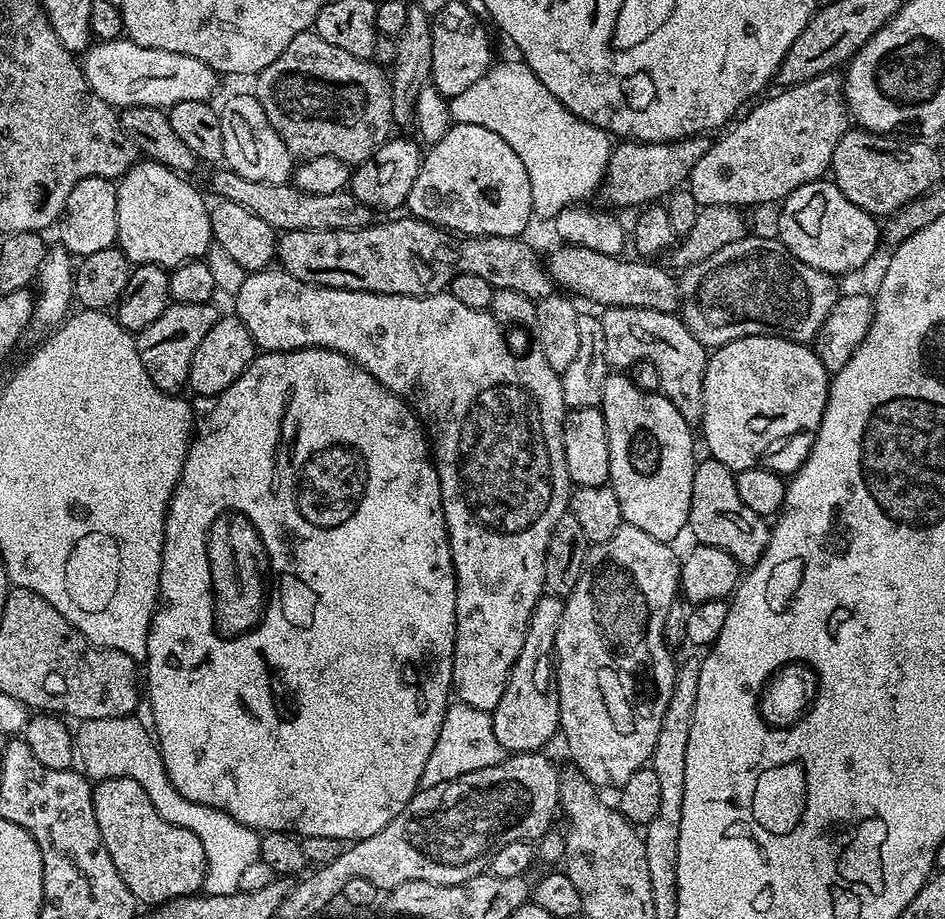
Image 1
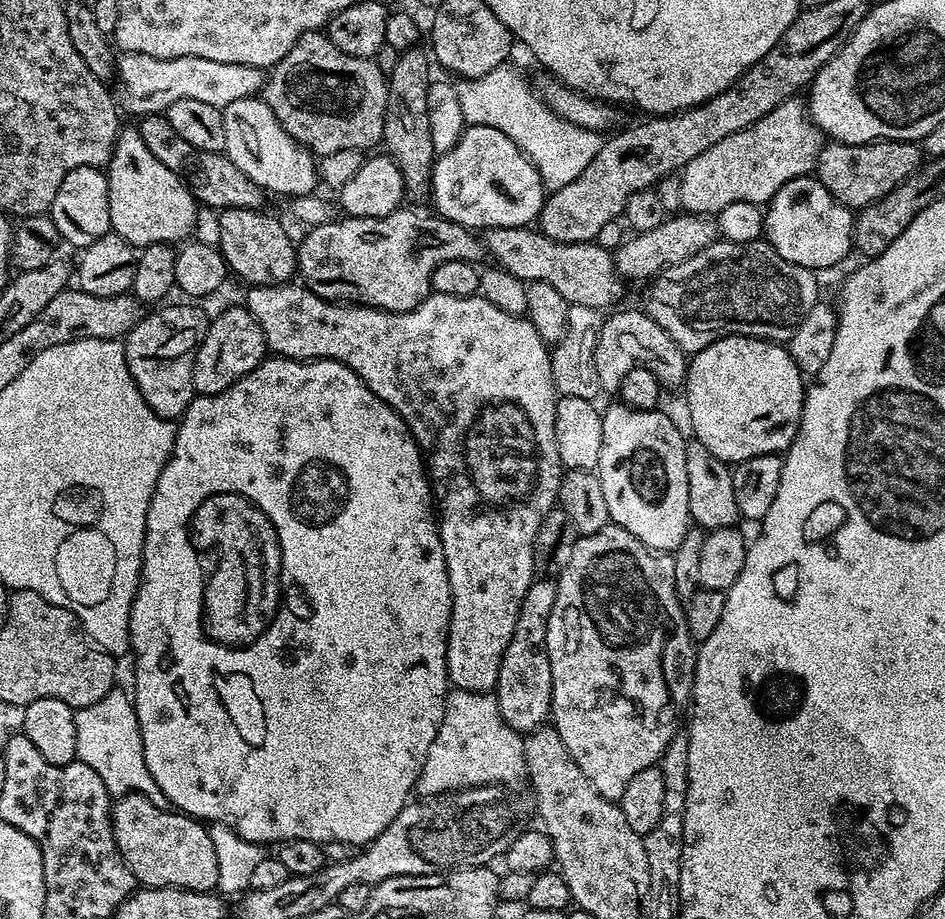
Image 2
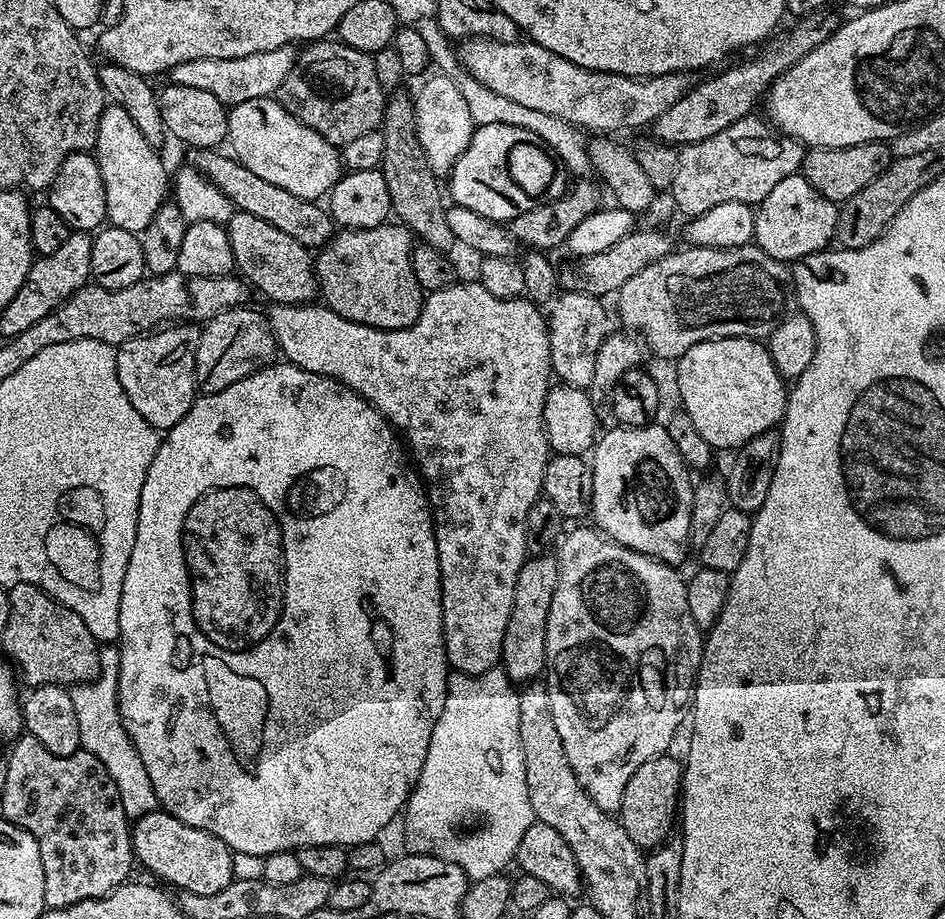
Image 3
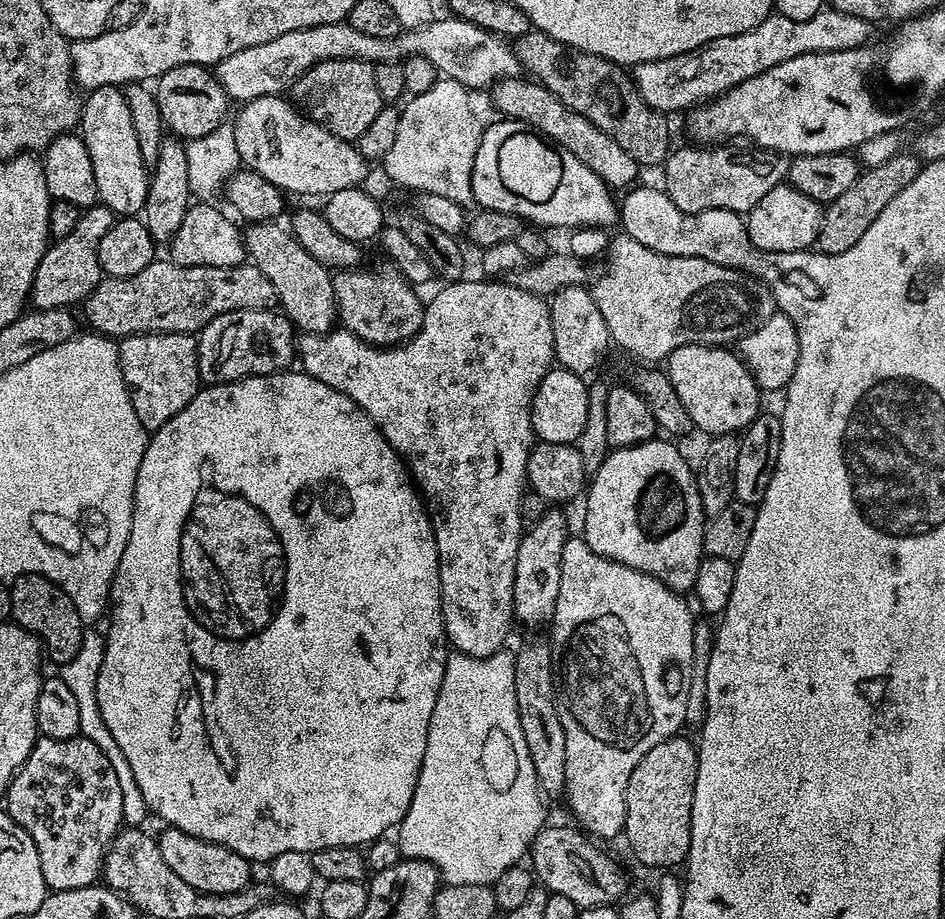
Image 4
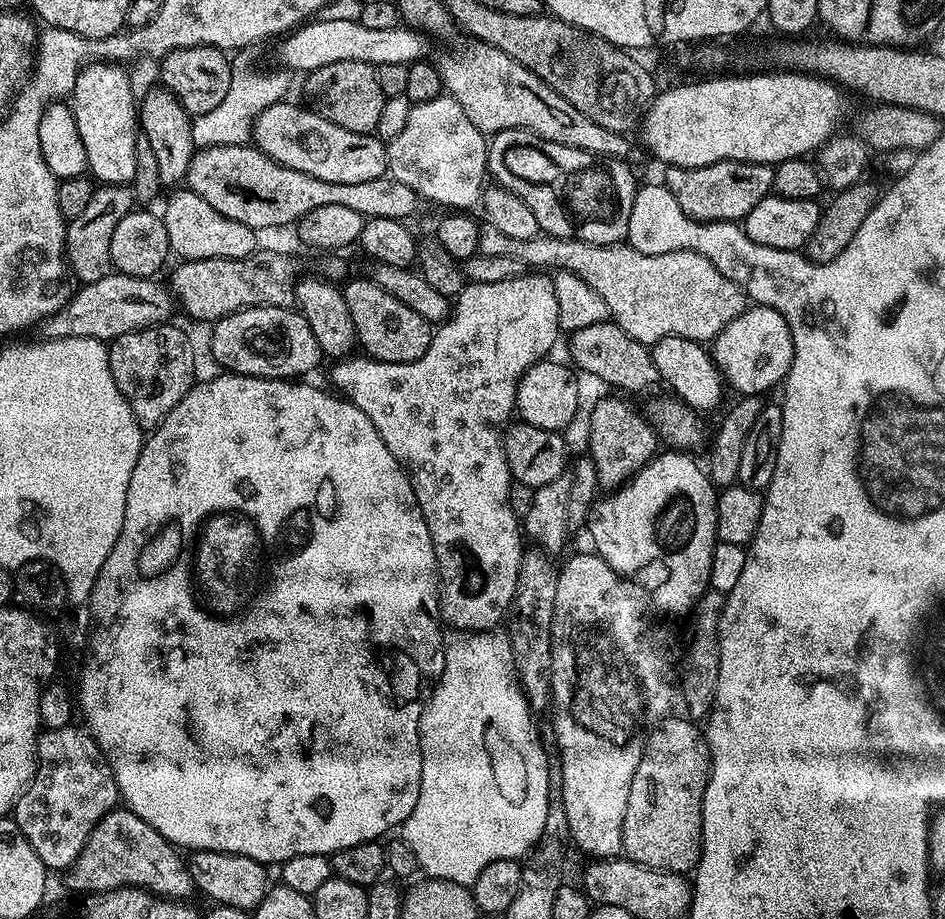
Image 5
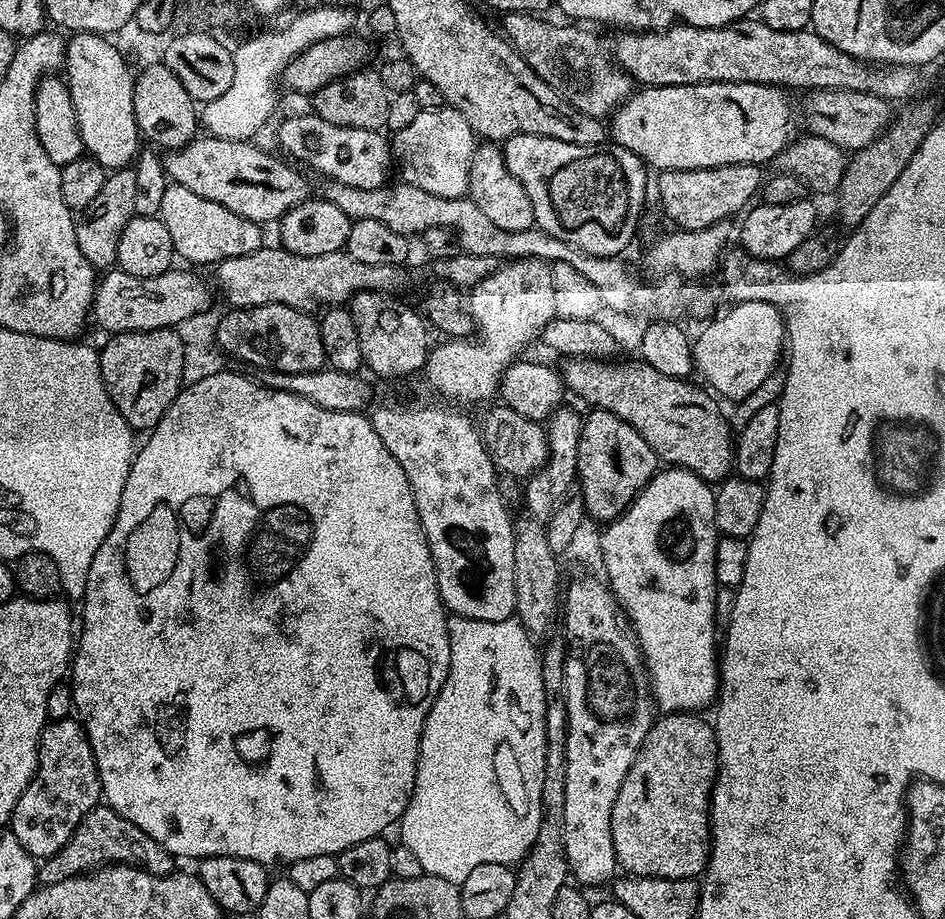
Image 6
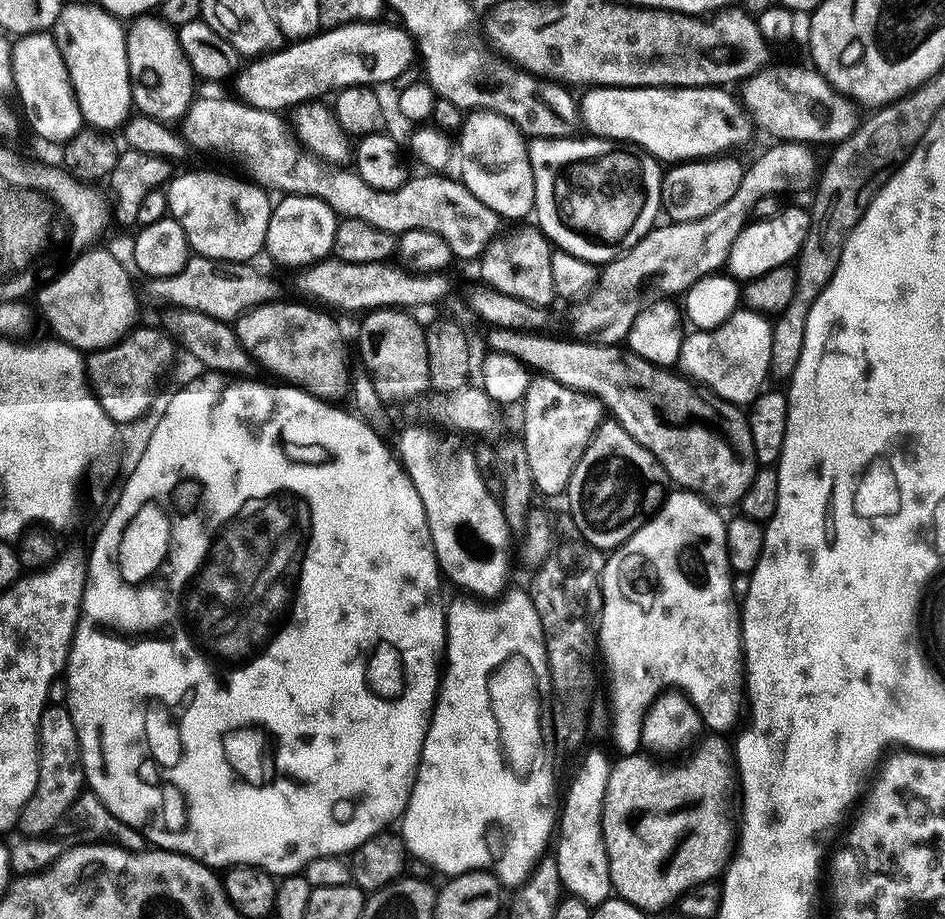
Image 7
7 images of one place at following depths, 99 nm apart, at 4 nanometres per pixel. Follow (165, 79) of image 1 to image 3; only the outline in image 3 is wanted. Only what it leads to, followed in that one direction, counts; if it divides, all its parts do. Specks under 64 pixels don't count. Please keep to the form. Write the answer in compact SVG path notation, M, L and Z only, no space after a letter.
M295 47L266 50L262 54L246 54L246 58L198 58L194 62L182 62L170 73L171 83L178 86L195 86L214 94L226 106L250 102L250 98L262 98L279 93L286 74L298 59Z

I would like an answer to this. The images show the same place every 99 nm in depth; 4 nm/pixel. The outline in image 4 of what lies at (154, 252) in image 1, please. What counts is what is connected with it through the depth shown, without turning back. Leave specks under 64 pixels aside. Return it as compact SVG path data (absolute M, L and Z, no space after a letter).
M116 86L91 89L82 104L78 132L84 137L86 150L90 150L90 166L94 166L99 203L105 204L120 218L143 213L150 168L142 158L142 150L138 150L138 134L134 134L130 106L126 106L123 91Z

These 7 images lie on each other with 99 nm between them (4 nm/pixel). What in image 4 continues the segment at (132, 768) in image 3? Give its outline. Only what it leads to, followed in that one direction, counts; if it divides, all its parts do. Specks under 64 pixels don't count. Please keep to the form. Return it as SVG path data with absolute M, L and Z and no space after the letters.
M85 631L82 646L78 646L78 654L74 654L74 658L70 658L70 662L59 665L58 675L62 678L62 682L66 682L66 686L70 686L75 700L78 701L80 735L86 737L90 742L94 742L94 746L98 746L98 750L102 750L102 754L106 754L106 758L110 758L110 766L114 766L114 774L118 774L118 786L122 789L122 818L124 824L140 826L145 823L143 820L149 819L150 816L146 806L146 798L142 798L142 790L138 790L138 782L134 782L134 774L130 770L126 758L122 758L122 750L118 750L118 742L114 742L110 730L106 730L106 722L102 722L102 714L98 710L96 687L98 686L98 672L105 654L105 633L103 631Z

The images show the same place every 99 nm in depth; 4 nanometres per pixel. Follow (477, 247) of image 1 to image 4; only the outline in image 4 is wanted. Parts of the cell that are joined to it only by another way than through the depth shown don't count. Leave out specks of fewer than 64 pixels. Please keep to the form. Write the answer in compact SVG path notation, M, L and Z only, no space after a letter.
M340 270L332 277L334 298L339 323L343 331L352 332L358 339L377 348L391 348L407 344L415 338L424 321L425 301L415 287L399 272L364 272L365 270Z

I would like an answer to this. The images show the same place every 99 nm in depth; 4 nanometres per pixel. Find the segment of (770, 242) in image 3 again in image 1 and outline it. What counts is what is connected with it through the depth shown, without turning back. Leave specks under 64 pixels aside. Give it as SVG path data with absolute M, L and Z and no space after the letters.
M821 178L798 186L798 190L784 197L779 208L776 228L780 231L780 243L806 266L814 266L814 270L827 272L833 278L858 271L882 244L882 228L877 217L854 206L831 179Z

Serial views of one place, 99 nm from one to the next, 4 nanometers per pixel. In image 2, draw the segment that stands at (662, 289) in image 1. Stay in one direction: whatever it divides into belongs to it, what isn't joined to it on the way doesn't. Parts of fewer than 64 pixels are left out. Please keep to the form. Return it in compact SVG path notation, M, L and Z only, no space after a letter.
M532 226L490 228L483 233L482 239L487 255L493 256L496 259L493 261L499 267L505 268L519 280L544 281L554 286L554 290L558 290L558 294L562 294L568 304L608 310L616 306L611 304L619 302L626 287L619 270L616 269L615 255L609 249L603 248L599 242L554 242Z

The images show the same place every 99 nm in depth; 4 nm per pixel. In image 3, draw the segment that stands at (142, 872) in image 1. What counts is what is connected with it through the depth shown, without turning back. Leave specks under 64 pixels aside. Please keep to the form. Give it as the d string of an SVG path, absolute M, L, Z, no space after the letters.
M163 810L135 817L130 831L133 857L138 861L139 867L141 864L142 867L149 868L157 876L157 881L165 880L160 882L173 884L176 890L190 894L218 894L218 890L226 890L226 886L232 884L233 851L226 846L226 842L222 842L222 838L214 838L214 834L206 830L186 826L186 822Z

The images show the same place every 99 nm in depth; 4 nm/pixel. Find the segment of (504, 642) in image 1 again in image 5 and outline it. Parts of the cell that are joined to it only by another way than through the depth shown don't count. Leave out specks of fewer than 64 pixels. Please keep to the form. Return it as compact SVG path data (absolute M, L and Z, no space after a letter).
M525 274L513 280L494 282L493 284L465 283L463 290L454 298L450 315L433 331L432 341L426 350L426 354L422 354L422 358L418 358L413 364L383 364L380 360L374 360L367 354L359 354L360 356L352 354L347 358L337 359L333 363L336 365L332 368L333 386L331 385L331 387L343 399L349 400L354 406L358 406L358 410L362 410L362 414L366 414L366 418L370 418L370 422L374 422L374 430L378 430L382 442L386 442L386 450L390 450L390 454L394 454L396 461L408 473L408 481L411 482L414 494L418 498L418 506L426 518L426 526L430 530L430 538L434 546L443 615L446 617L447 623L449 620L456 627L456 630L464 634L492 630L492 627L500 619L501 623L509 615L516 598L516 583L518 582L522 559L522 547L520 548L522 528L518 523L517 516L510 510L510 502L508 501L510 486L514 481L512 472L506 462L502 429L513 419L511 416L514 416L516 412L516 387L522 378L522 374L526 374L526 370L530 370L530 366L534 366L551 353L548 351L555 346L556 339L559 336L562 336L562 329L558 322L558 298L554 298L552 276L548 274Z

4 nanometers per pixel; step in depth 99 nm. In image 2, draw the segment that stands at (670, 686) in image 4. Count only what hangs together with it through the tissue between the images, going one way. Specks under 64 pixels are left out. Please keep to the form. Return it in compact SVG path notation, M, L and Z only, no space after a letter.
M608 523L605 528L598 530L589 536L580 536L576 545L568 552L568 561L564 563L564 569L555 577L556 597L554 598L554 610L550 610L548 629L546 630L546 646L550 658L550 678L552 679L552 714L551 723L558 730L562 742L566 742L566 750L570 750L570 758L578 762L578 770L590 778L590 786L602 794L607 800L620 801L622 793L626 791L626 785L638 770L659 765L660 756L666 750L666 746L678 731L676 725L676 708L672 705L672 699L676 696L680 684L674 677L668 676L668 671L677 664L680 667L680 680L684 686L691 685L692 675L696 669L696 648L690 630L686 626L684 617L684 604L676 597L674 590L674 562L671 555L666 552L653 552L647 548L641 540L634 538L630 530L620 528L618 525Z

